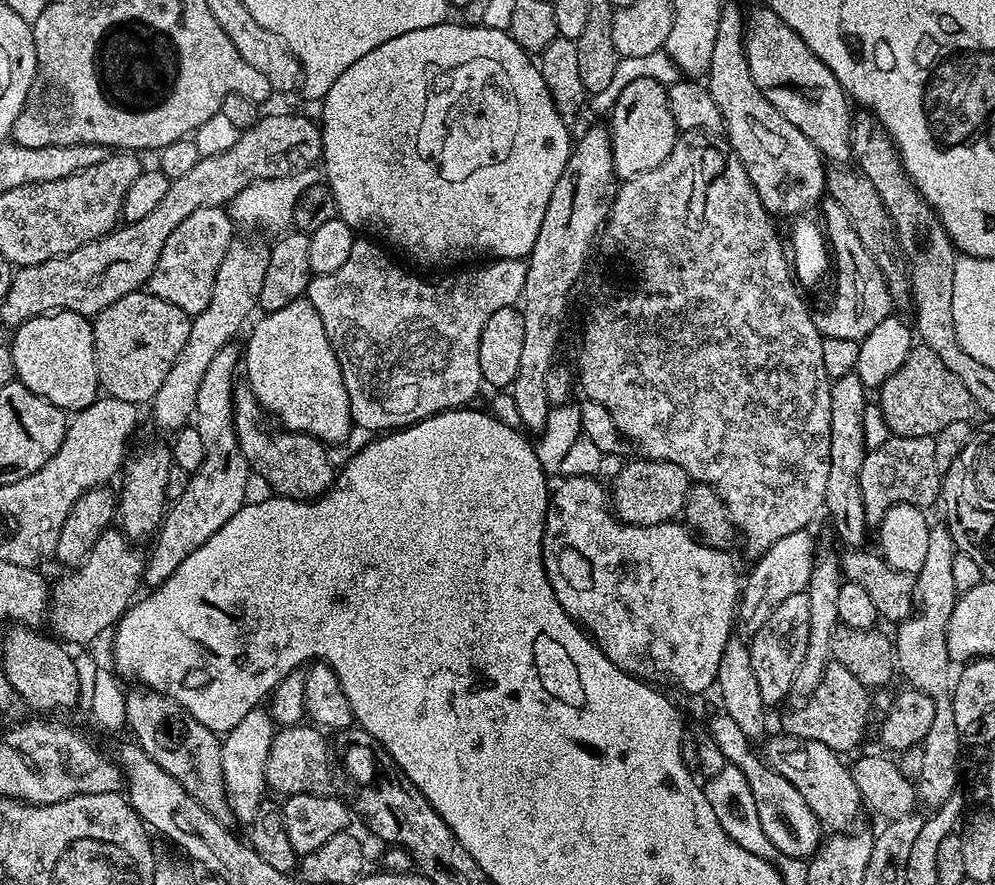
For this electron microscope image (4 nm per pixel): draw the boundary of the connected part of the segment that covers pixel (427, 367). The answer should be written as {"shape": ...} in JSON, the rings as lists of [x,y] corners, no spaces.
{"shape":[[[357,238],[350,258],[325,276],[313,275],[306,284],[306,298],[323,319],[326,334],[332,340],[341,365],[356,375],[356,384],[368,400],[352,400],[352,419],[355,427],[369,428],[372,434],[407,428],[439,412],[451,412],[471,405],[482,389],[478,366],[478,342],[482,326],[494,310],[511,308],[521,299],[527,278],[528,265],[523,259],[493,259],[485,268],[469,272],[456,270],[453,276],[441,280],[419,280],[404,268],[399,268],[371,239]]]}

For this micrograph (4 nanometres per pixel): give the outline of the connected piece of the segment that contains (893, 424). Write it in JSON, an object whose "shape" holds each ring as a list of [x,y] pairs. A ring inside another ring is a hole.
{"shape":[[[917,343],[909,352],[906,362],[890,374],[878,389],[880,395],[879,415],[882,424],[889,428],[892,436],[930,436],[935,437],[950,422],[971,421],[978,409],[970,390],[962,386],[958,374],[946,366],[943,355],[934,354],[932,348]]]}

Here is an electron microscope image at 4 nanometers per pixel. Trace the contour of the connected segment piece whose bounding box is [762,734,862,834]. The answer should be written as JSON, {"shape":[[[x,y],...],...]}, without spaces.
{"shape":[[[769,735],[763,741],[762,756],[767,765],[797,788],[825,829],[830,828],[828,830],[834,834],[847,833],[851,829],[848,827],[855,822],[856,815],[862,809],[862,799],[852,777],[851,767],[847,763],[844,765],[840,761],[843,759],[822,742],[805,740],[803,736],[779,735]]]}

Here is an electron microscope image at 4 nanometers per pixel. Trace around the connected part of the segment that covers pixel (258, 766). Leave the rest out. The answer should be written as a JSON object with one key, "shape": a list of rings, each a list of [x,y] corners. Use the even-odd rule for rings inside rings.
{"shape":[[[257,706],[247,712],[238,724],[221,741],[223,784],[228,794],[233,817],[237,823],[253,825],[262,808],[262,796],[268,786],[267,772],[270,762],[269,748],[272,745],[276,727],[267,709]]]}

